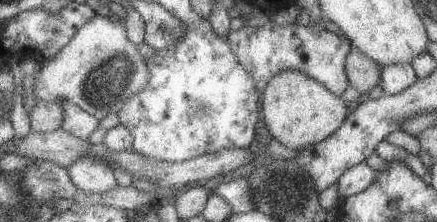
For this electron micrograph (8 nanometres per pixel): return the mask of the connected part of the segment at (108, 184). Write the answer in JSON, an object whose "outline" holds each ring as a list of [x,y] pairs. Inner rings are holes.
{"outline":[[[81,157],[68,168],[68,173],[75,185],[88,193],[107,193],[119,187],[112,167],[101,157]]]}

